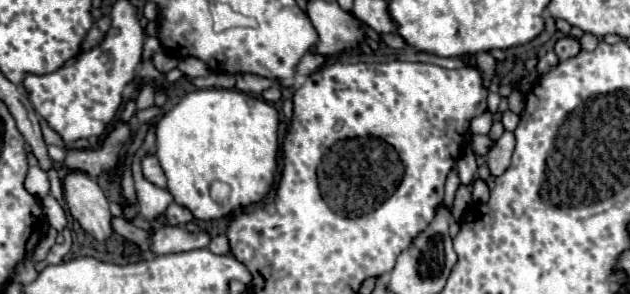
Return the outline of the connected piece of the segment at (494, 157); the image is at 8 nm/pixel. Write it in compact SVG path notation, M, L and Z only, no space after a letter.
M505 131L503 137L493 143L493 147L487 153L487 165L493 177L499 177L507 171L507 167L511 165L513 147L515 147L515 135L509 131Z

